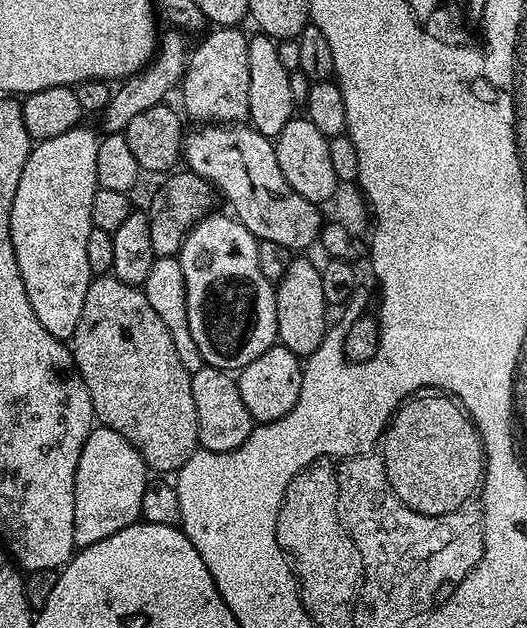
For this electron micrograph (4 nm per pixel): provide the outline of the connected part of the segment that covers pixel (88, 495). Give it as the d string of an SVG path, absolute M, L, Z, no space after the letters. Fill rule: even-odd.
M107 427L93 428L82 447L74 483L74 543L76 546L102 543L102 539L110 539L110 535L118 535L118 531L137 524L141 520L142 491L146 491L149 480L150 470L147 463L127 439L118 435L118 431Z

